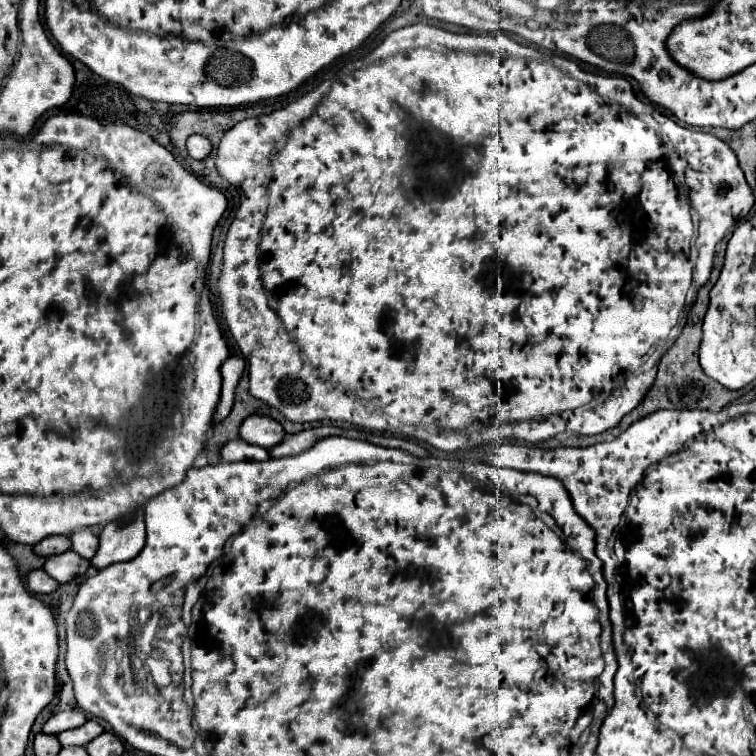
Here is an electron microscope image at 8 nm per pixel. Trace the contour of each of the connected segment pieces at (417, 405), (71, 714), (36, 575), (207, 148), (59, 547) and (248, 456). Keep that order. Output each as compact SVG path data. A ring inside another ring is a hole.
M416 23L416 25L402 27L398 31L392 31L370 55L346 64L331 79L320 83L312 93L300 97L290 103L290 105L284 107L284 109L278 109L278 111L270 113L270 115L262 115L262 117L254 117L254 119L244 119L244 121L236 123L236 127L232 127L232 131L226 131L224 139L220 141L218 157L216 157L216 169L218 169L218 173L220 173L222 179L230 181L232 185L236 185L240 189L240 209L238 209L234 221L230 223L230 229L228 229L228 235L226 235L226 241L224 241L224 263L222 263L222 273L220 273L220 279L218 279L218 291L220 291L222 313L224 313L224 319L228 323L228 329L230 329L232 337L236 339L238 347L242 349L244 359L248 361L250 395L254 395L256 399L260 399L260 401L276 407L288 421L294 423L310 423L324 419L330 421L348 421L348 423L356 423L356 425L361 425L372 431L387 430L392 433L408 435L408 437L414 437L414 439L430 443L432 447L440 449L440 451L466 450L481 445L488 445L488 443L501 445L503 443L515 442L524 445L541 445L548 441L548 439L552 439L554 435L564 433L564 431L576 431L576 433L582 433L582 435L598 435L598 433L604 433L606 429L616 427L620 423L620 419L626 413L630 413L644 399L644 395L648 393L648 389L652 387L652 383L656 379L658 359L666 353L666 349L674 341L672 337L676 333L672 333L672 329L682 319L680 313L686 309L686 295L688 295L690 287L698 285L698 289L700 289L708 281L708 275L710 275L710 269L712 269L712 259L714 259L714 253L716 253L716 243L720 239L724 239L726 233L730 231L730 227L736 227L736 223L740 219L744 219L748 215L748 211L752 209L752 205L754 205L754 195L752 195L750 185L748 185L748 181L744 177L744 171L740 169L734 151L722 139L718 139L716 135L694 131L694 129L686 129L686 127L684 129L680 127L680 133L678 133L678 125L676 123L672 123L670 119L662 117L656 109L652 109L650 105L642 103L636 97L630 82L625 77L618 75L603 76L584 72L578 67L578 63L574 63L574 61L570 61L566 57L552 55L548 51L544 53L544 51L536 51L532 47L521 45L504 32L494 35L460 35L460 33L450 33L450 31L444 31L444 29L438 29L438 27L432 27L432 25L424 25L424 23ZM286 139L288 139L288 143L280 149L280 155L272 157L272 169L270 169L270 153L272 153L272 149L278 149L280 141L286 141ZM666 139L670 139L674 143L674 151L680 157L684 157L688 161L688 165L690 165L690 171L686 171L686 181L688 181L688 187L690 187L690 197L688 197L688 187L684 183L684 177L674 171L674 167L672 167L670 161L660 161L660 153L658 151L670 151ZM432 203L436 203L436 219L432 219ZM692 207L700 215L700 227L698 227L698 239L696 239L698 259L695 257L695 254L692 256L692 253L690 253L692 235L694 235L694 225L692 225L692 217L690 217L690 209ZM388 299L394 299L394 305L390 305L392 307L390 313L388 313Z
M72 709L72 711L62 711L62 713L52 715L52 717L46 721L46 725L42 727L42 731L48 733L48 735L58 735L58 733L62 733L62 731L66 731L66 729L80 727L80 725L84 725L86 721L88 721L88 719L86 719L86 715L84 715L82 711L76 711L76 709Z
M42 569L30 571L26 577L26 583L28 583L28 589L32 593L52 593L58 587L58 583L48 573L44 573Z
M192 135L186 141L186 149L188 149L188 155L192 159L200 161L200 159L204 159L212 151L212 145L210 145L208 139L204 139L204 135Z
M50 535L50 537L42 539L40 543L36 543L32 549L36 555L42 555L42 557L58 555L58 553L70 549L70 539L64 535Z
M242 439L236 441L228 441L222 449L220 449L220 457L224 463L236 463L236 461L266 461L270 459L268 451L264 447L258 445L250 445Z

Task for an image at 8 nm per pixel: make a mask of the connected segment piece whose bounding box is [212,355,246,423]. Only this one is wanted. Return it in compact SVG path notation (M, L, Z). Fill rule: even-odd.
M230 355L230 357L224 361L224 365L222 365L222 369L220 369L222 379L224 379L224 381L222 381L222 397L220 397L220 403L218 403L216 411L214 411L212 423L220 423L220 421L226 419L228 413L232 411L234 389L236 389L238 381L240 381L242 373L244 373L244 367L246 367L246 361L244 361L242 357L238 357L238 355Z

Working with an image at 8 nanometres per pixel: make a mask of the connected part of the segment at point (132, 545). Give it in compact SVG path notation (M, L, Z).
M144 507L136 511L136 519L132 523L108 523L100 535L100 547L90 563L96 569L104 569L112 563L134 559L146 541L144 531Z

